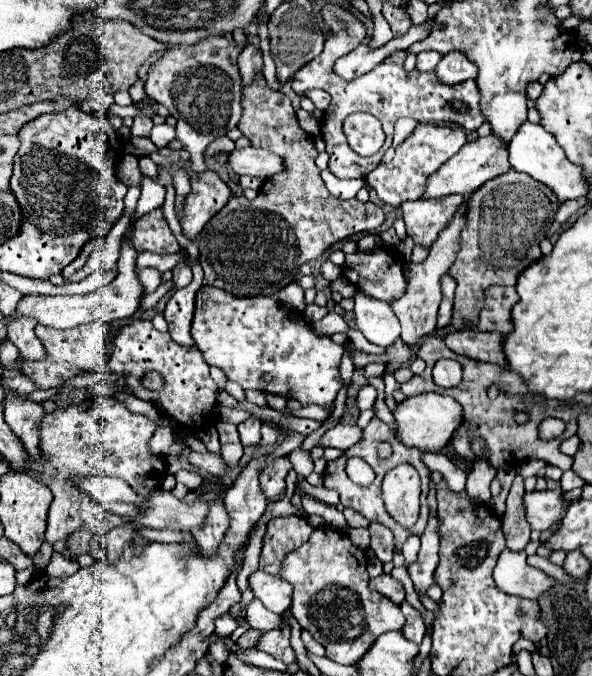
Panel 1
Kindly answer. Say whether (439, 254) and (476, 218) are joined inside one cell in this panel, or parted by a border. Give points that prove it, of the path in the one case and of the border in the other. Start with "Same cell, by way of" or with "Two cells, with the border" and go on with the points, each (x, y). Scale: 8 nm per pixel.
Two cells, with the border (448, 274), (448, 270), (456, 261), (459, 249), (461, 248), (460, 236), (466, 223), (467, 207), (471, 195)

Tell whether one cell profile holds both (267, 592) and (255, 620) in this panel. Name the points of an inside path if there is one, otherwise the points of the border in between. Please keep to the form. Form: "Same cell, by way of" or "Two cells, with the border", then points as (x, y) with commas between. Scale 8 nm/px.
Two cells, with the border (255, 599), (260, 600), (260, 602), (268, 610), (270, 610), (270, 612), (282, 615)

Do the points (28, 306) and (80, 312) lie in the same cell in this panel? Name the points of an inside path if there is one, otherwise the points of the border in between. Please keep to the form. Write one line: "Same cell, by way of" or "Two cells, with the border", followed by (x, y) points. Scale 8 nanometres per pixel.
Same cell, by way of (54, 316)

